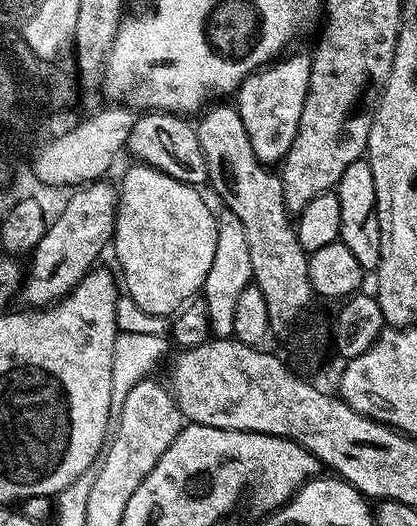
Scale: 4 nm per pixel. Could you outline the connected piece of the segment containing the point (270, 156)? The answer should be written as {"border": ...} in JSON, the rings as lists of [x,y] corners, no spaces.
{"border":[[[308,53],[287,54],[243,78],[241,87],[235,91],[235,105],[243,120],[243,128],[247,128],[247,136],[251,136],[251,148],[255,148],[255,156],[258,160],[266,164],[280,163],[287,156],[295,140],[295,132],[299,128],[299,116],[303,116],[303,104],[309,91],[310,55]]]}

